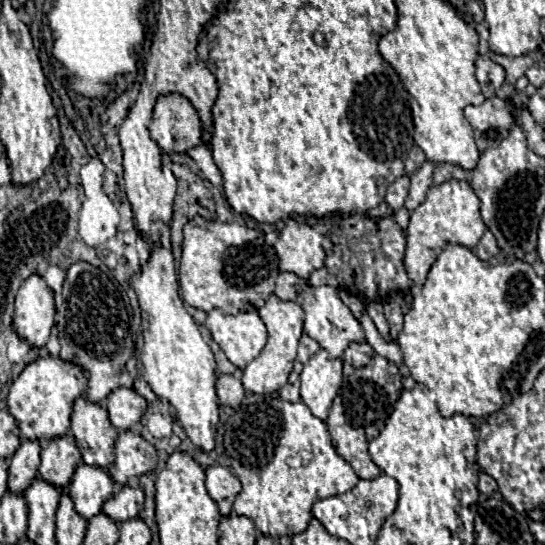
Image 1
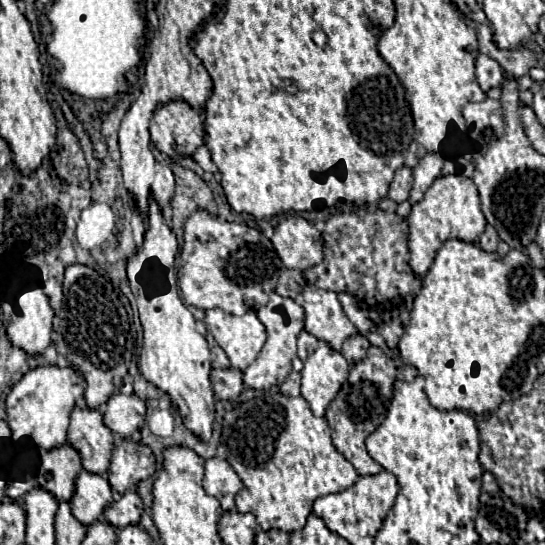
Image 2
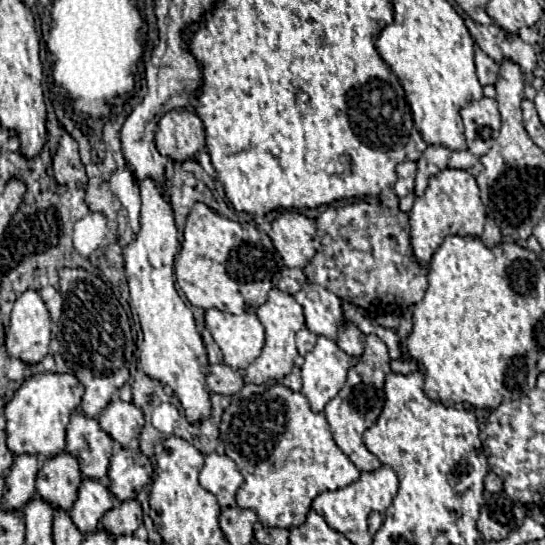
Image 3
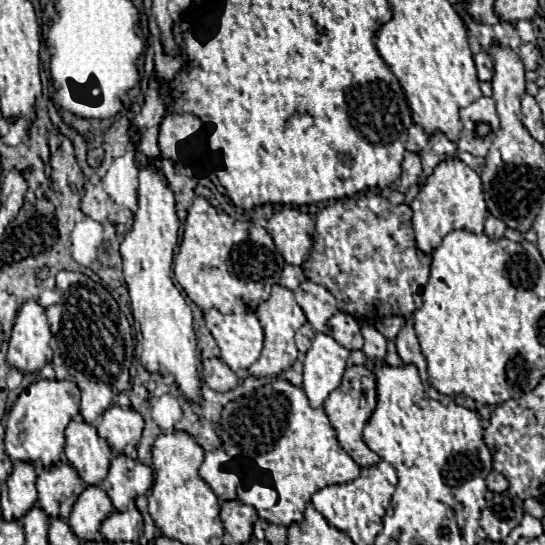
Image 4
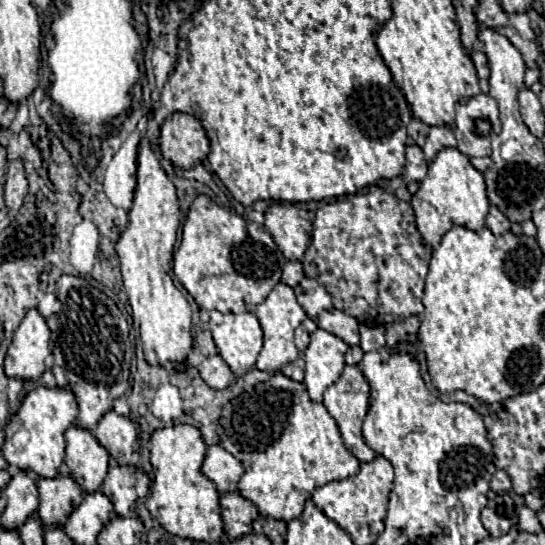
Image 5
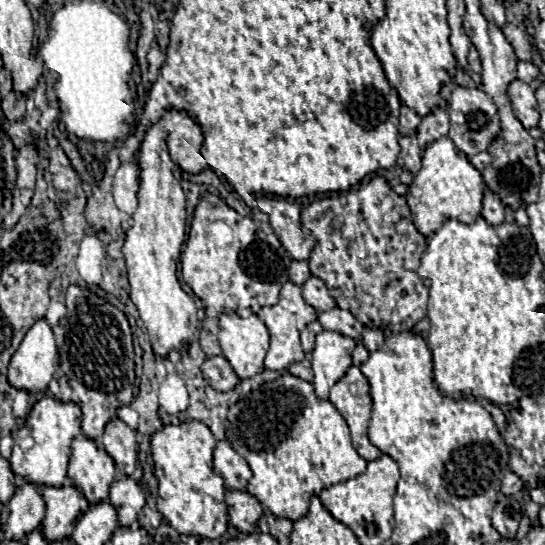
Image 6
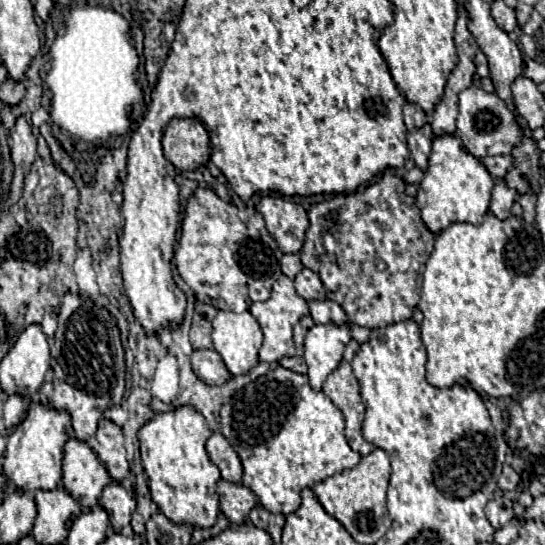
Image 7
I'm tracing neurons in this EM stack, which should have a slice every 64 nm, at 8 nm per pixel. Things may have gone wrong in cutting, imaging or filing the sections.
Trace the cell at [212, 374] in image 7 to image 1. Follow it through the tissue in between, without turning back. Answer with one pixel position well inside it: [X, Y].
[231, 391]

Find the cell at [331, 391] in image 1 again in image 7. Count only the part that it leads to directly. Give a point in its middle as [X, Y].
[325, 345]

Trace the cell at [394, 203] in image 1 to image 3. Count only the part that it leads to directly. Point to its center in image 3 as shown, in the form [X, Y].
[406, 172]

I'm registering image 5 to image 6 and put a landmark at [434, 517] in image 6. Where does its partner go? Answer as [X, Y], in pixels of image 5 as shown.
[427, 514]

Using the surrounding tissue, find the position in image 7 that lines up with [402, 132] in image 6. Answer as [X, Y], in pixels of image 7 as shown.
[409, 135]

